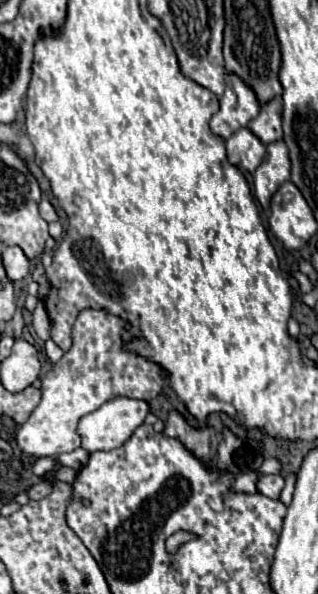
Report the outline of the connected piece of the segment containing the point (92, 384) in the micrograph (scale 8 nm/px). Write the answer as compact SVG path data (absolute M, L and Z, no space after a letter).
M84 310L78 316L72 332L72 348L42 378L42 400L16 432L20 452L28 454L34 462L38 458L72 452L80 446L76 426L82 416L98 410L114 398L134 396L136 400L152 400L158 396L164 386L166 372L146 358L124 352L122 332L124 322L118 316L106 314L106 310Z

